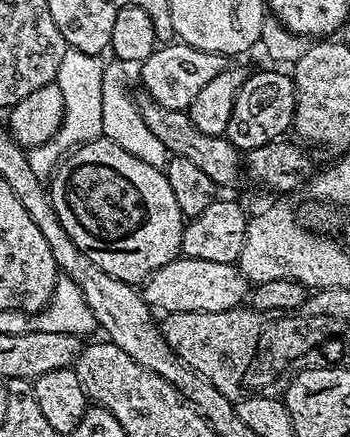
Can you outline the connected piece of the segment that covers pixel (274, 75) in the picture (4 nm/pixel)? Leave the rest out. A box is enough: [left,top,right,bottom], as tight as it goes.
[223,68,296,152]

